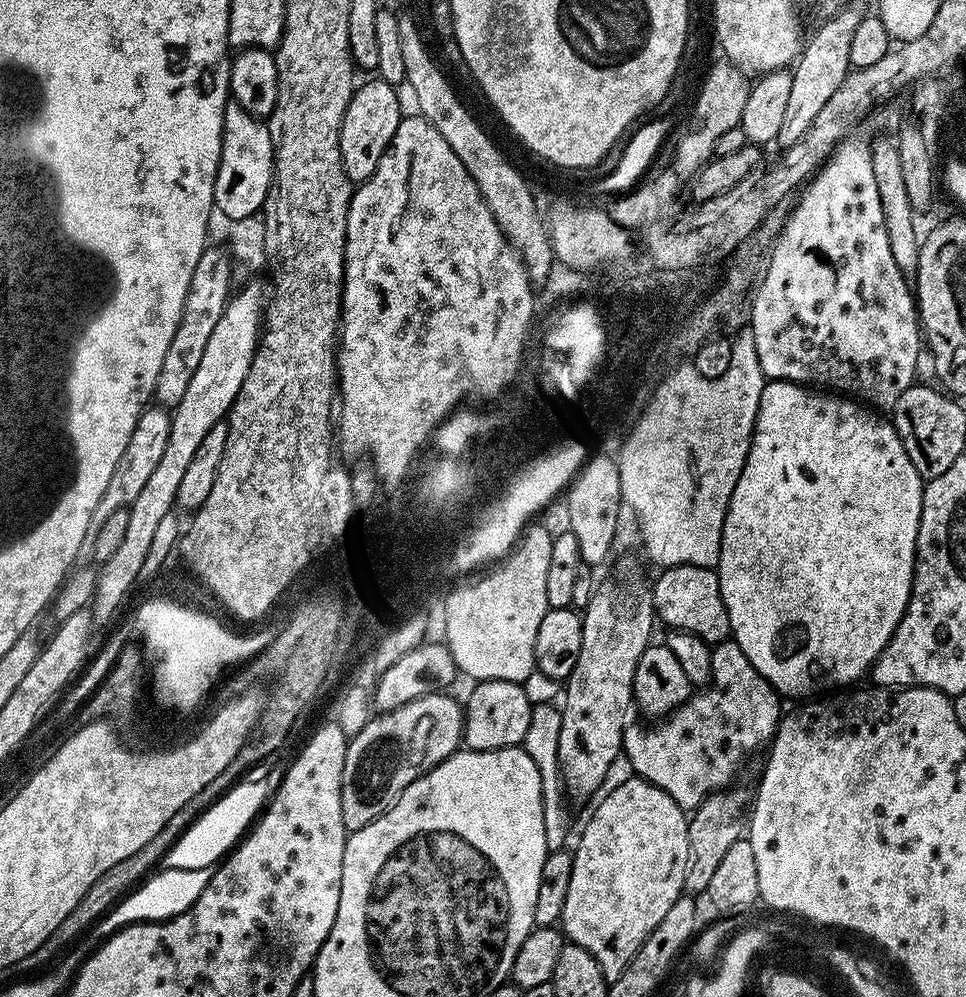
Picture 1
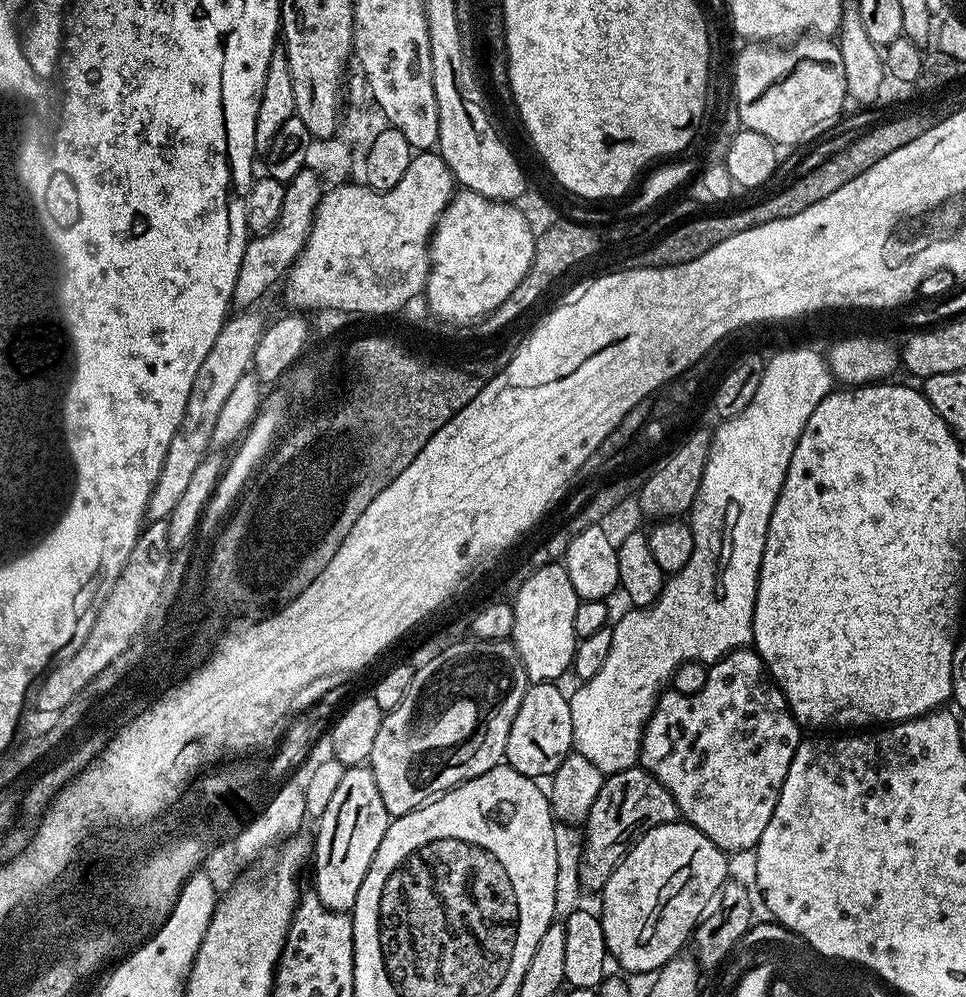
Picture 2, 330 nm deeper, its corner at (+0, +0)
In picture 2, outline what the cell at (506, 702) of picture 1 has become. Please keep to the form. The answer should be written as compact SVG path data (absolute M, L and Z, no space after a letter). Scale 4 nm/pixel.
M555 683L532 684L522 698L522 706L518 706L518 714L514 714L514 726L510 726L510 738L506 738L504 760L518 774L526 774L533 778L551 778L562 766L565 756L573 751L572 719L568 696Z

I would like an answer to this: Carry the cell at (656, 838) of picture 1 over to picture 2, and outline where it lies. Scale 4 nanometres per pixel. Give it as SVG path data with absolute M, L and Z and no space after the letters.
M677 822L654 826L621 858L599 893L598 915L609 957L615 963L617 960L625 968L625 973L655 973L666 962L681 955L683 948L680 947L687 940L689 943L698 921L709 911L728 879L728 856L693 824Z

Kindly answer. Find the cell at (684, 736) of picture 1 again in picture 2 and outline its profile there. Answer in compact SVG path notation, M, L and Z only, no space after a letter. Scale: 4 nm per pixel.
M745 646L726 654L721 660L717 660L715 664L709 667L706 686L698 694L687 696L675 690L668 690L661 695L656 702L656 708L652 711L652 716L648 720L648 725L644 727L638 764L654 778L658 778L658 782L662 782L662 786L666 786L666 790L670 790L670 794L680 811L680 816L687 823L693 824L698 831L706 834L706 838L710 838L710 842L714 842L714 846L718 846L726 854L731 854L736 851L744 851L747 848L755 849L756 843L762 838L762 830L766 830L766 822L770 822L770 814L774 814L774 806L778 806L778 798L784 785L784 779L790 770L790 762L794 758L801 739L801 725L797 724L792 716L786 698L781 694L779 686L768 675L768 670L759 654L751 647Z

